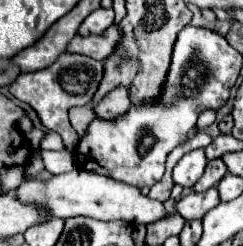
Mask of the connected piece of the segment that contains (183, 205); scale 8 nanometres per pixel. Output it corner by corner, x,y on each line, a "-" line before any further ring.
210,188
206,192
190,192
188,196
184,196
178,204
176,204
176,212
180,216
184,216
186,220
200,220
204,218
206,212
210,212
212,208
216,208
220,204
220,196
216,188

